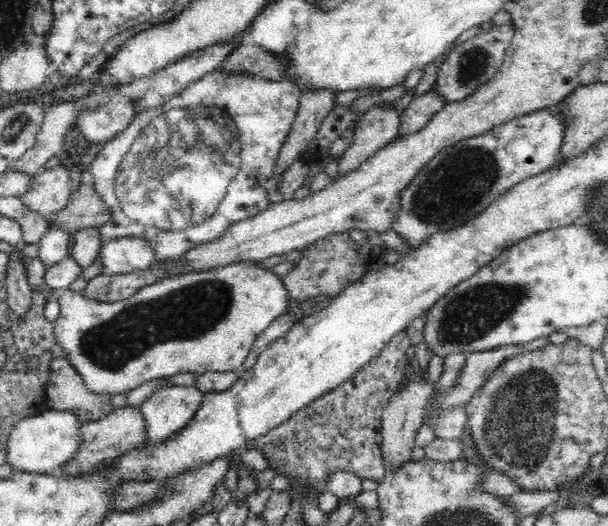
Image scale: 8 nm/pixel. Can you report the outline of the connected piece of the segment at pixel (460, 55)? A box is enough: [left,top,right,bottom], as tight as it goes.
[433,21,514,103]

